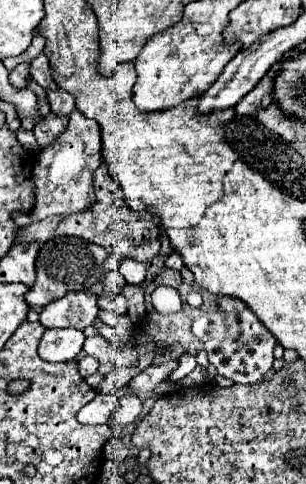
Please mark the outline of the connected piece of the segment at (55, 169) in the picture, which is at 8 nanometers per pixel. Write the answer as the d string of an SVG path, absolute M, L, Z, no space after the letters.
M78 109L70 113L70 123L66 131L56 137L52 145L42 149L34 163L36 179L36 207L30 213L34 221L46 219L50 215L70 215L90 209L96 201L96 191L92 187L94 171L102 161L102 137L100 125L94 119L86 119Z

